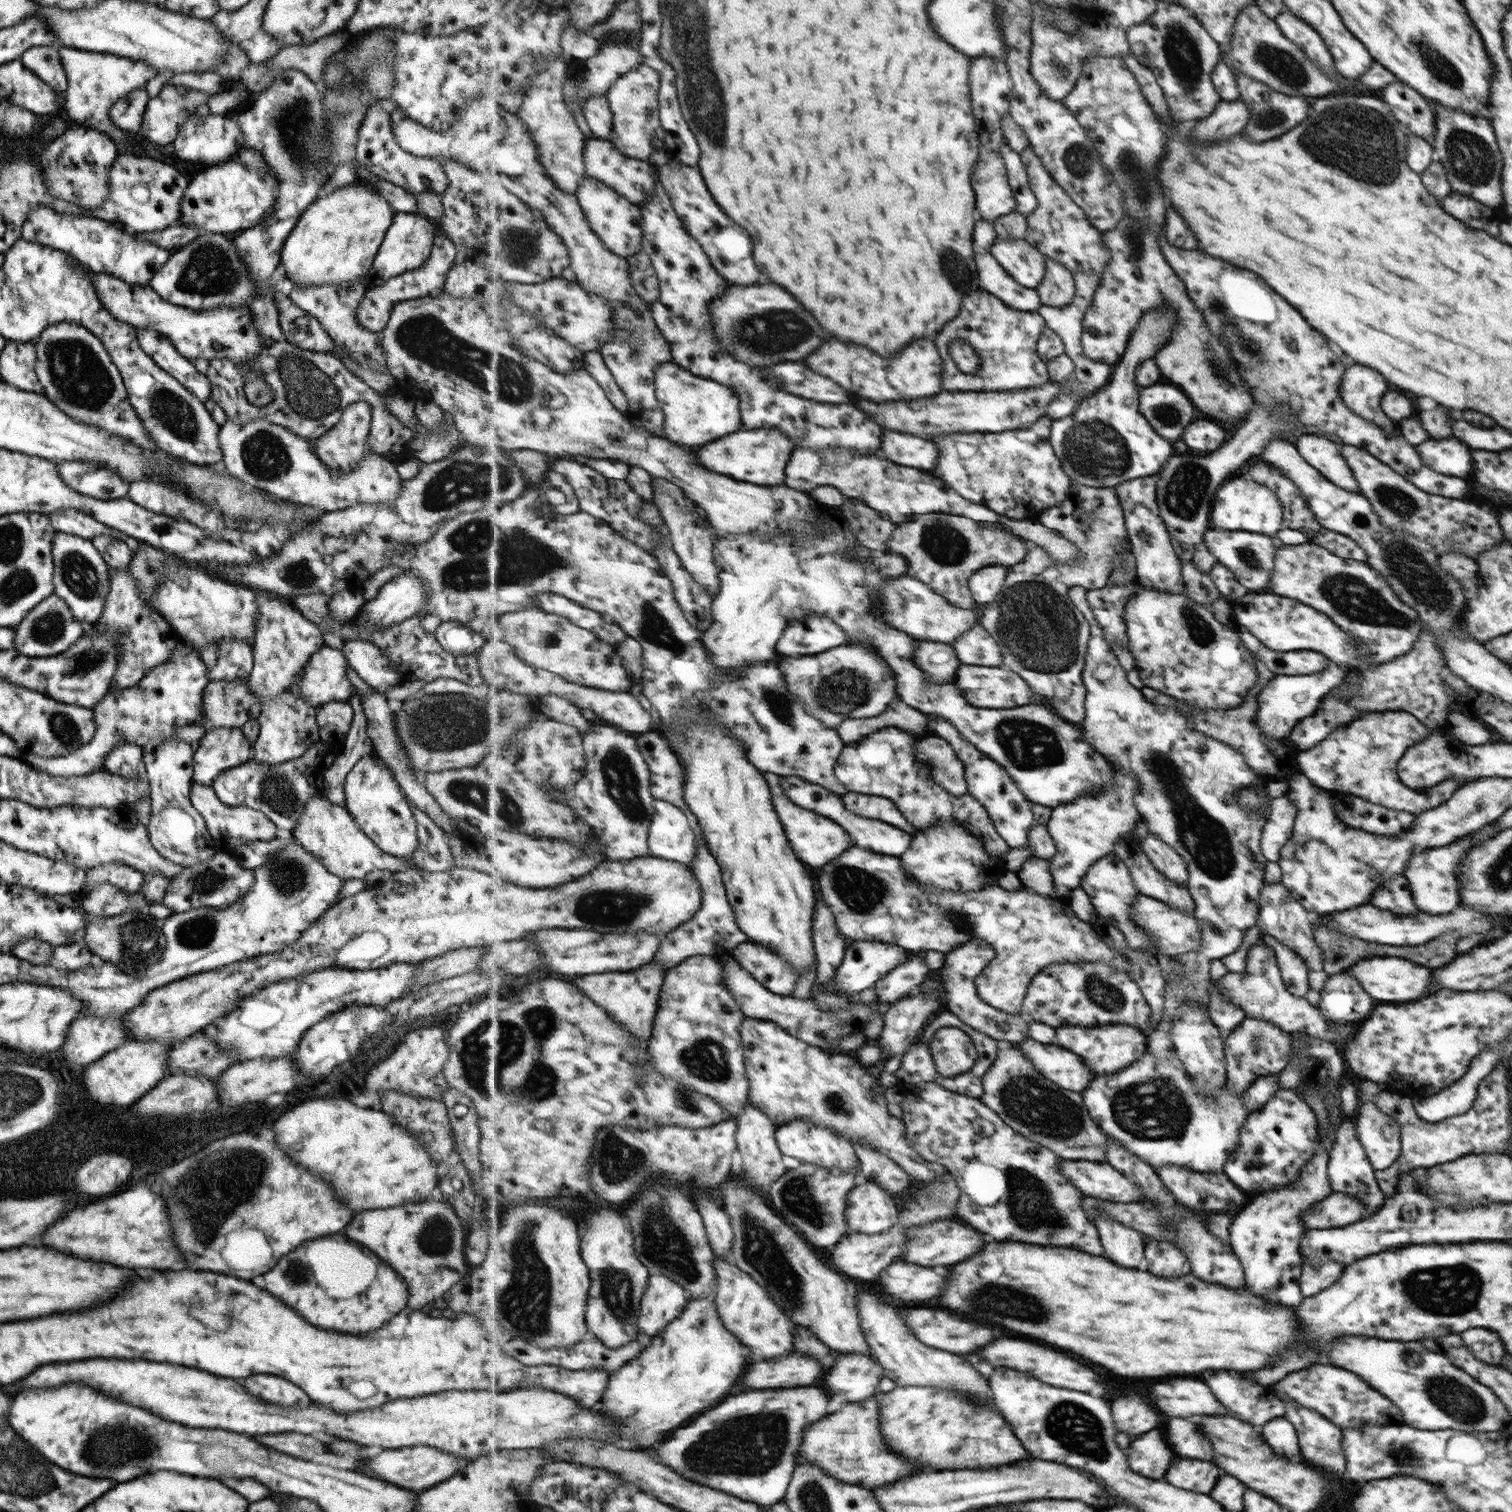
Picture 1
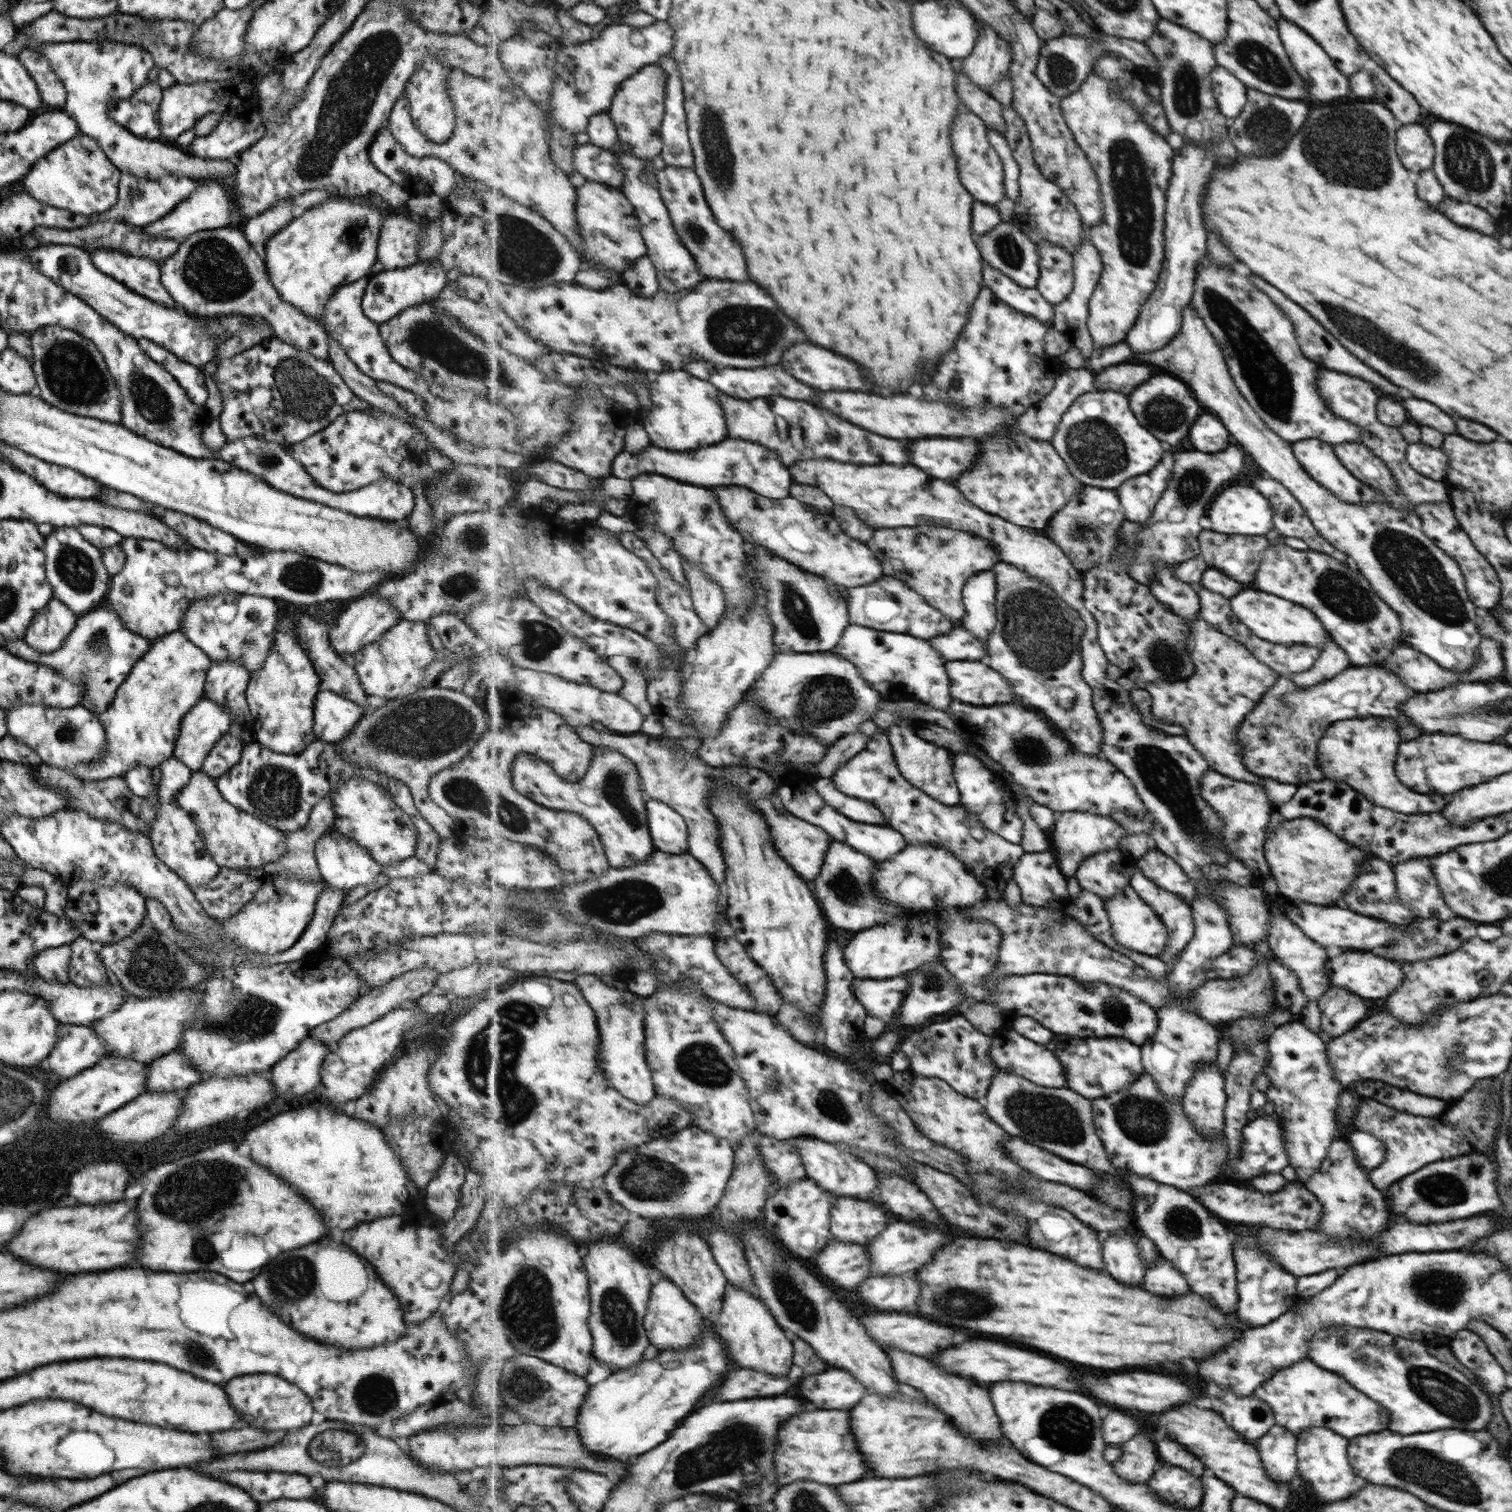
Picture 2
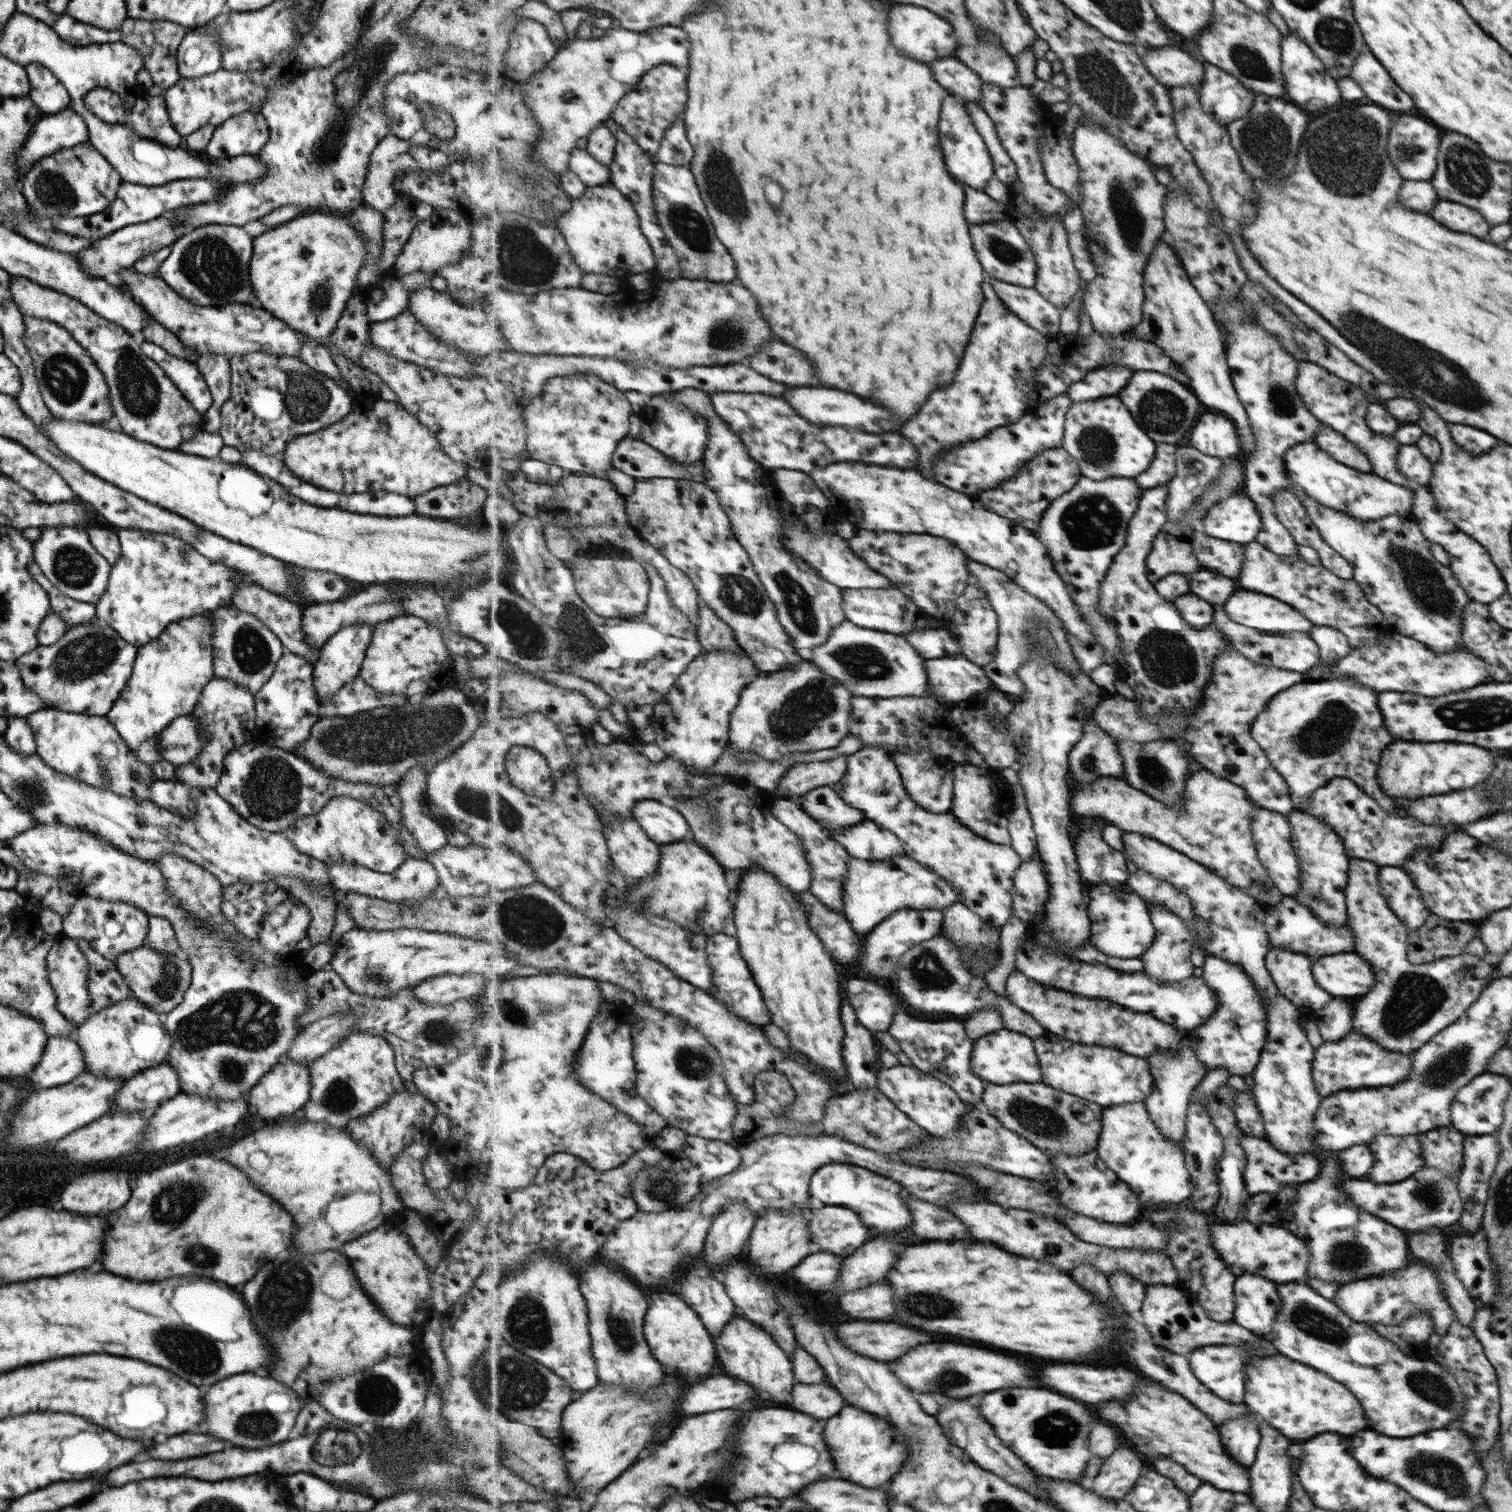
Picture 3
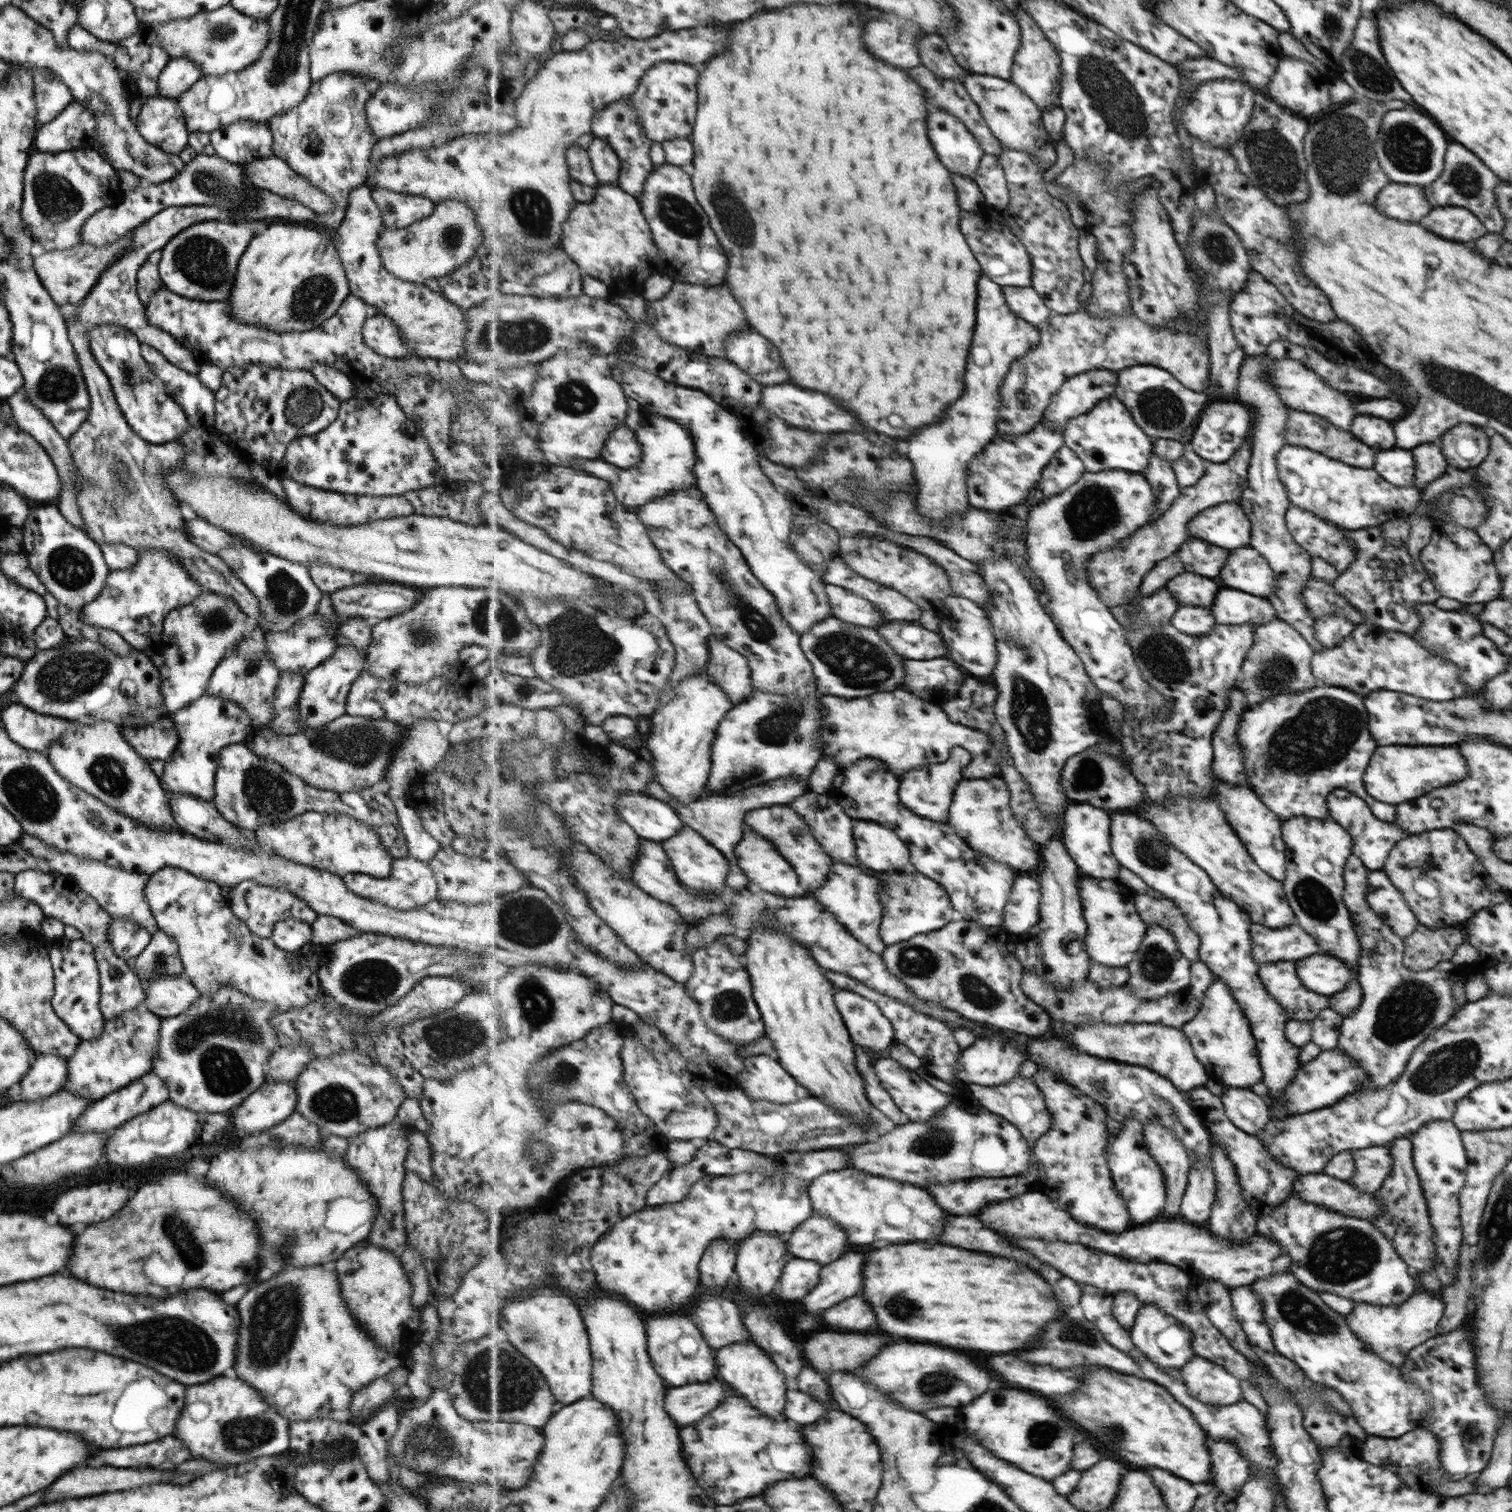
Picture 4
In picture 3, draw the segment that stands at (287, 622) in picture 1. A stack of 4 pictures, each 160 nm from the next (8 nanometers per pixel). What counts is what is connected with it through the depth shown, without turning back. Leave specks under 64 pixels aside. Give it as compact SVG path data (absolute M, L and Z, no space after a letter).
M284 652L276 660L271 677L263 687L253 694L256 728L260 729L260 741L266 746L277 747L285 751L292 750L308 736L312 724L319 718L319 706L313 689L312 664L298 654Z

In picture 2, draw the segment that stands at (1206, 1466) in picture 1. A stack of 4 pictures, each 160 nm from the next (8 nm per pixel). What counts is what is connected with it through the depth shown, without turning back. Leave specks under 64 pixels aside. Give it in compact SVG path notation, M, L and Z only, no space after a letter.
M1160 1465L1151 1480L1150 1489L1167 1505L1179 1509L1191 1509L1200 1505L1204 1497L1200 1477L1189 1474L1187 1470L1175 1466Z

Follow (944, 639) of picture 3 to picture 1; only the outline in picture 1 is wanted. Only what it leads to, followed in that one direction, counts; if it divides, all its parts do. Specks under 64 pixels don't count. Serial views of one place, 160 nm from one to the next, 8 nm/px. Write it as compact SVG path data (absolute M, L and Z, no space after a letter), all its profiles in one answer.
M981 624L975 625L952 645L962 664L1001 667L1005 662L1000 643Z

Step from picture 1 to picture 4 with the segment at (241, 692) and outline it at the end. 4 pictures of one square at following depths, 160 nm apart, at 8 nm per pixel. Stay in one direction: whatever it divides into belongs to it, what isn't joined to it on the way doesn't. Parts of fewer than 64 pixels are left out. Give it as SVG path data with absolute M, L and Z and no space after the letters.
M160 718L156 724L134 729L119 726L124 741L143 759L167 760L177 746L178 736L168 718Z

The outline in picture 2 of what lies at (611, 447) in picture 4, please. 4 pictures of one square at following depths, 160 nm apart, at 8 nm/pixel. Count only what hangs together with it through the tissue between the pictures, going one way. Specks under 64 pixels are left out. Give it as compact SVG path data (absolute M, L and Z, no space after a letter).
M727 438L715 445L683 452L667 450L652 444L639 454L623 449L613 461L612 477L633 480L645 473L659 474L683 483L708 488L719 485L745 486L773 499L789 497L790 488L794 483L789 467L783 465L783 461L774 450L737 438Z

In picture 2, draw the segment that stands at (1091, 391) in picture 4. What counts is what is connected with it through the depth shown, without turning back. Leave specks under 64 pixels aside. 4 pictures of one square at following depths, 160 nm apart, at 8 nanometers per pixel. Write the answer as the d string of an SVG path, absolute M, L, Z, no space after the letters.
M1140 361L1108 366L1095 373L1095 380L1097 380L1095 386L1101 391L1105 390L1105 384L1107 384L1107 389L1119 390L1123 394L1130 395L1139 384L1143 384L1153 376L1153 370L1149 366L1151 366L1149 363Z

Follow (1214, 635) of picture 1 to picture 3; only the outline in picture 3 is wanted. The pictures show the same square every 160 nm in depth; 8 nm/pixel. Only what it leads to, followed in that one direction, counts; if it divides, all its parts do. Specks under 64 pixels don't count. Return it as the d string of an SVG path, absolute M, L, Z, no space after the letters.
M1225 649L1214 658L1212 676L1203 687L1202 700L1192 710L1178 714L1186 722L1184 741L1190 744L1189 752L1203 769L1236 783L1256 806L1284 816L1293 810L1289 787L1252 738L1251 724L1273 696L1303 682L1301 676L1297 672L1253 664L1235 649Z

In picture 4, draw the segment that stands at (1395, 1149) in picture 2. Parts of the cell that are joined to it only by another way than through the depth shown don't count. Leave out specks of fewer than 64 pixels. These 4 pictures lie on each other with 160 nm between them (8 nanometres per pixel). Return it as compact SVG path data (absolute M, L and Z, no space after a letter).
M1386 1144L1353 1149L1350 1150L1350 1153L1355 1163L1355 1171L1347 1181L1361 1192L1375 1193L1393 1168L1391 1150L1388 1150Z

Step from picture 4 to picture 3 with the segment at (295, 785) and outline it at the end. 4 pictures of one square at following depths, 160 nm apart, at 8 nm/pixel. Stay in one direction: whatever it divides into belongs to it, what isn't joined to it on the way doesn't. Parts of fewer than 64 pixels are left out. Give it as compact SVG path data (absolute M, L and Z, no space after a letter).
M260 739L229 750L224 756L222 767L221 776L213 789L241 818L255 828L279 833L298 818L313 817L330 798L348 796L370 804L377 812L384 814L388 825L396 832L398 844L403 847L407 856L418 859L427 857L427 853L418 850L412 834L409 834L401 822L400 802L395 784L378 786L333 778L318 770L308 760L277 747L266 746Z

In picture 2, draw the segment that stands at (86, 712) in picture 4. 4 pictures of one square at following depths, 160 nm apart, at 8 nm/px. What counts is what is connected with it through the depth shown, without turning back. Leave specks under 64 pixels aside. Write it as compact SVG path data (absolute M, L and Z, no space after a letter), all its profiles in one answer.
M103 603L96 609L76 617L71 632L63 639L61 646L53 652L37 652L19 638L6 640L3 648L9 654L25 659L26 662L52 668L54 672L65 679L77 679L83 685L82 699L79 701L79 705L97 715L106 710L115 691L127 678L133 663L136 663L137 659L141 658L141 655L147 650L149 643L150 640L129 632L122 625L114 610Z

